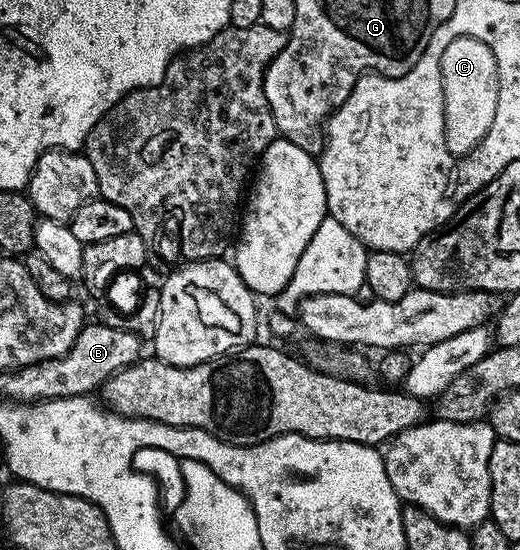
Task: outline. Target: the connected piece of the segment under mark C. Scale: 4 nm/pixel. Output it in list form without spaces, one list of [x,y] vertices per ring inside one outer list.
[[[472,35],[448,42],[441,60],[444,96],[444,136],[447,150],[454,156],[469,154],[494,122],[497,111],[497,61],[491,48]]]

